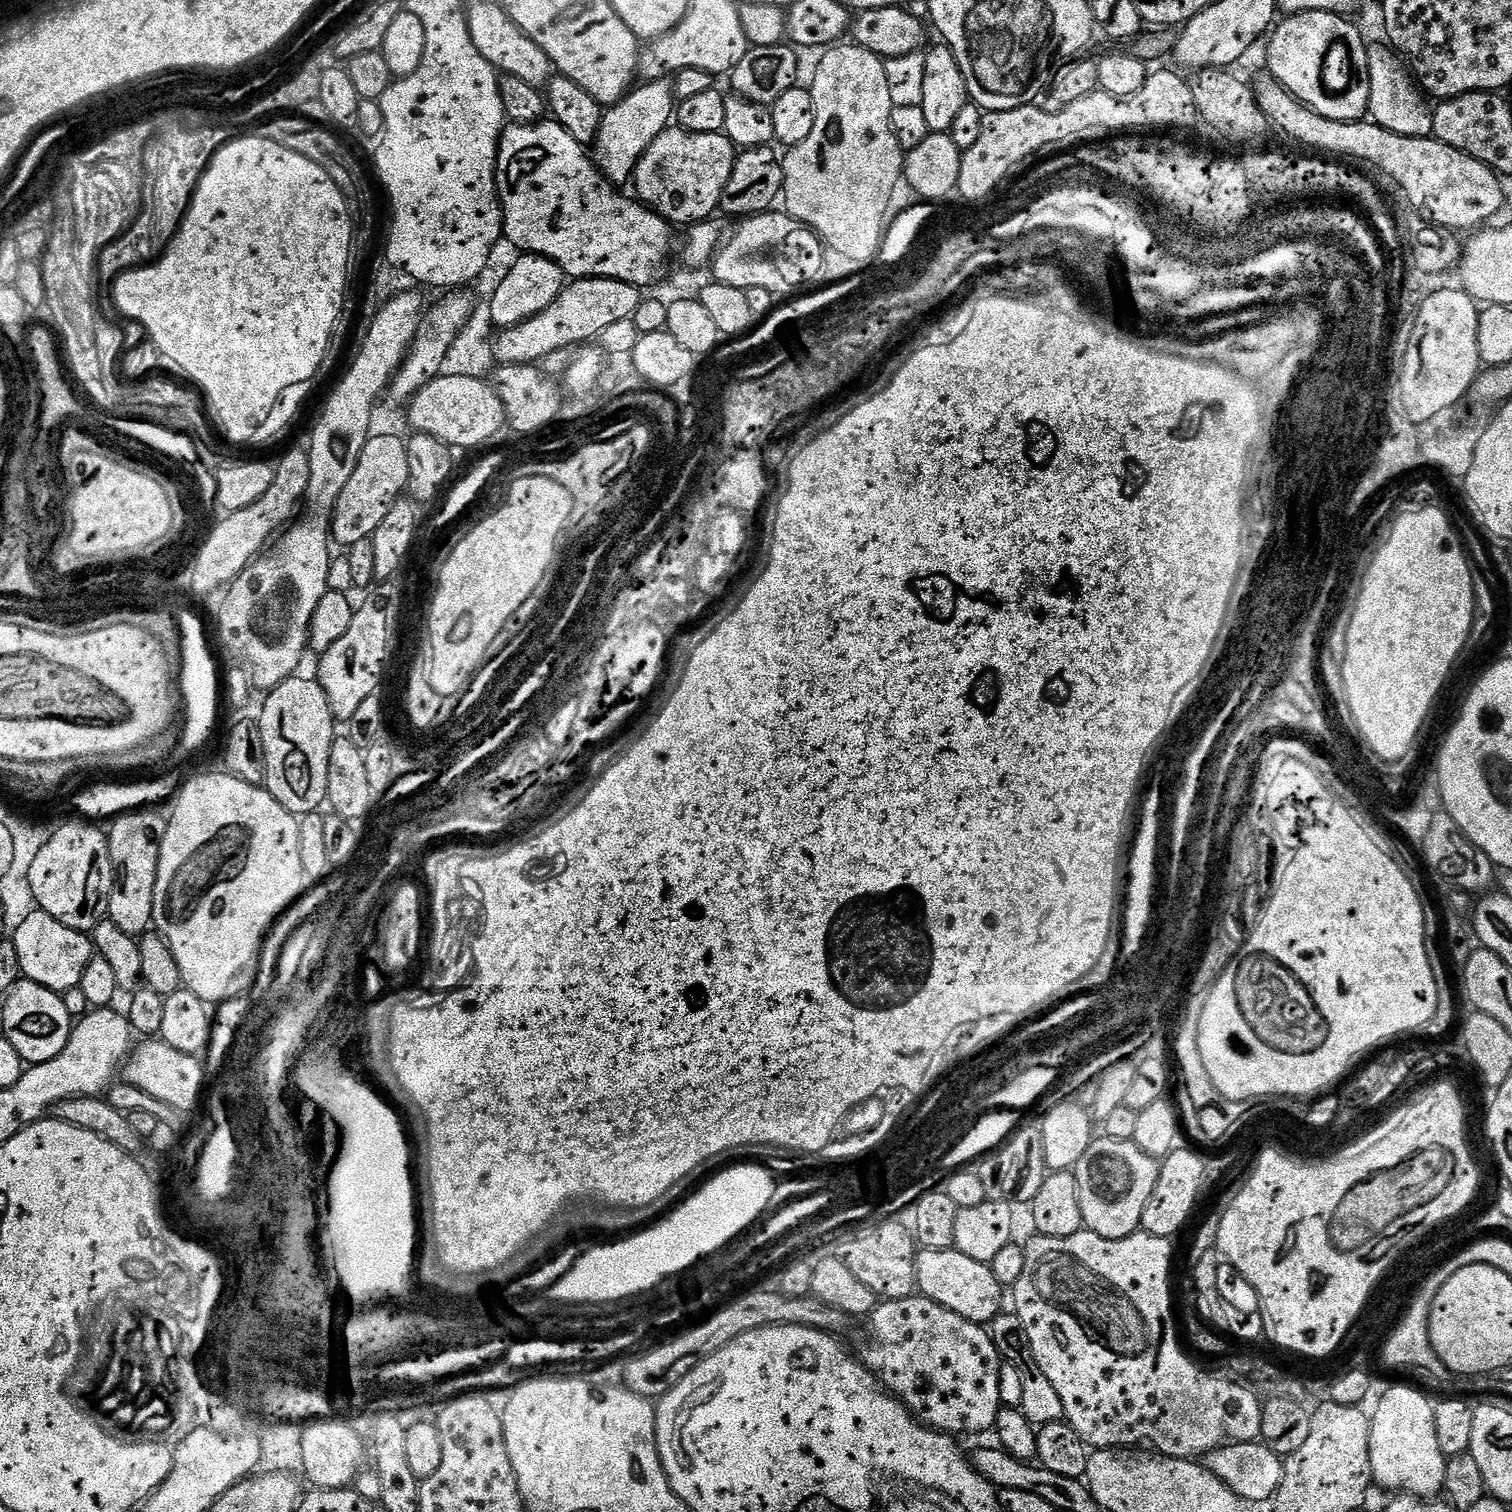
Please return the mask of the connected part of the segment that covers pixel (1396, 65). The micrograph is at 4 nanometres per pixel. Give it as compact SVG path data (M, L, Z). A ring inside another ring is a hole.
M1384 42L1369 43L1368 69L1370 70L1368 111L1371 119L1394 134L1432 136L1432 108L1427 104L1429 101L1425 93L1418 87L1411 71L1396 49Z

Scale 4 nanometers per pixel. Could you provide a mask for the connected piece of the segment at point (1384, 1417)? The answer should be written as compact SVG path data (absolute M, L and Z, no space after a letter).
M1392 1388L1376 1404L1376 1413L1370 1419L1370 1466L1372 1479L1377 1485L1389 1488L1389 1493L1404 1493L1421 1498L1436 1498L1444 1490L1446 1458L1438 1450L1438 1434L1434 1431L1434 1404L1416 1388Z

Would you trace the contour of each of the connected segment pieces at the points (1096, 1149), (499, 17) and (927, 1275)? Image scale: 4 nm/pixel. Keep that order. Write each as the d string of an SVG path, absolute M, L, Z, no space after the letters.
M1093 1139L1086 1154L1082 1154L1074 1169L1084 1228L1094 1234L1102 1234L1102 1238L1126 1238L1134 1234L1140 1228L1142 1210L1146 1210L1146 1202L1150 1202L1150 1194L1154 1194L1154 1186L1158 1186L1160 1166L1161 1161L1157 1157L1146 1154L1146 1150L1138 1150L1132 1140Z
M499 3L476 4L467 9L468 29L470 38L474 38L474 46L478 46L478 54L493 64L497 73L506 76L517 76L522 82L530 82L530 86L543 89L554 76L550 58L514 23L508 16L508 11Z
M955 1248L923 1249L916 1258L916 1287L919 1295L938 1302L938 1306L946 1306L946 1310L954 1310L954 1314L962 1314L962 1318L975 1324L991 1325L992 1319L1006 1308L1006 1289L994 1278L992 1265L974 1262L974 1258L966 1258L966 1254Z

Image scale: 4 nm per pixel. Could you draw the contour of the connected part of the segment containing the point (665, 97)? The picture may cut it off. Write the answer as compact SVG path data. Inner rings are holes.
M671 79L640 82L603 113L594 143L594 160L604 177L617 186L631 181L636 164L646 154L650 142L673 123L676 114L676 89ZM640 84L640 85L639 85ZM596 150L596 152L595 152Z

